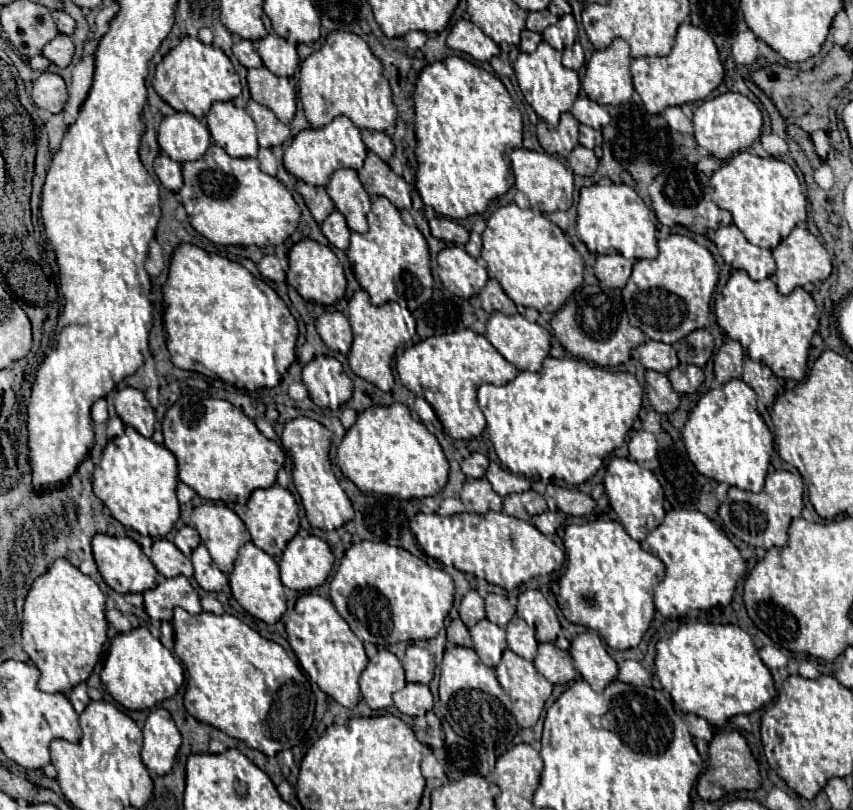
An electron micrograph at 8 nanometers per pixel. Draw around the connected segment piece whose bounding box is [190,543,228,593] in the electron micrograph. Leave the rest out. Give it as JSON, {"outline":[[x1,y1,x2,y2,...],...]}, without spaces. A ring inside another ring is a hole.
{"outline":[[202,543,192,551,190,559,194,565,194,579,204,591,218,593,228,583,226,575,216,567,212,557,208,555,208,549]]}

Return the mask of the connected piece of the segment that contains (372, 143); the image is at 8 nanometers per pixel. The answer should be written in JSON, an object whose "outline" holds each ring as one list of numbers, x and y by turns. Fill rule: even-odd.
{"outline":[[362,129,362,141,366,143,366,147,370,151,374,151,384,161,390,161,390,157,394,155,394,143,392,143,392,139,390,139,388,133]]}

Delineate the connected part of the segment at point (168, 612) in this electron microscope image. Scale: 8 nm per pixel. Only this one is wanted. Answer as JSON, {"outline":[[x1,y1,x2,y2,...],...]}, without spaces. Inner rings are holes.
{"outline":[[184,575,166,579,156,589,144,591,144,607,150,619,170,621,174,607,182,607,188,613,200,613,200,597]]}

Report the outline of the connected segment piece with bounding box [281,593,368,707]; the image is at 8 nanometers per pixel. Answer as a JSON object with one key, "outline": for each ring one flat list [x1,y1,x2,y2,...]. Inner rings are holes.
{"outline":[[304,593,290,614,282,617,287,640,296,653,302,669,318,683,318,687,344,707,354,707,361,699,360,673,364,671,368,657,364,653,362,641,352,633,348,623,338,615,330,599,316,593]]}

